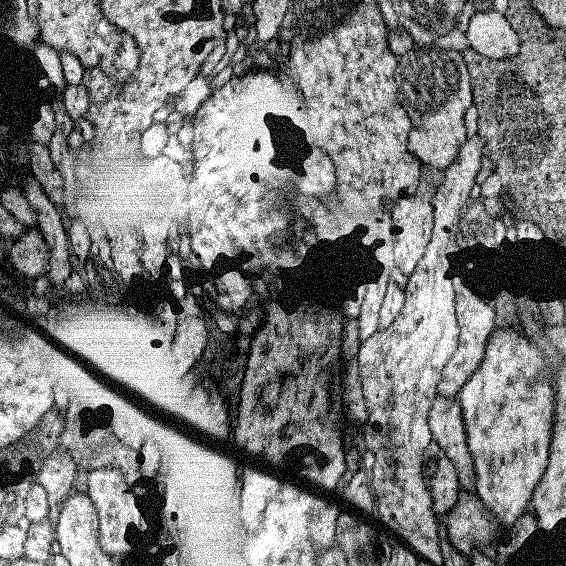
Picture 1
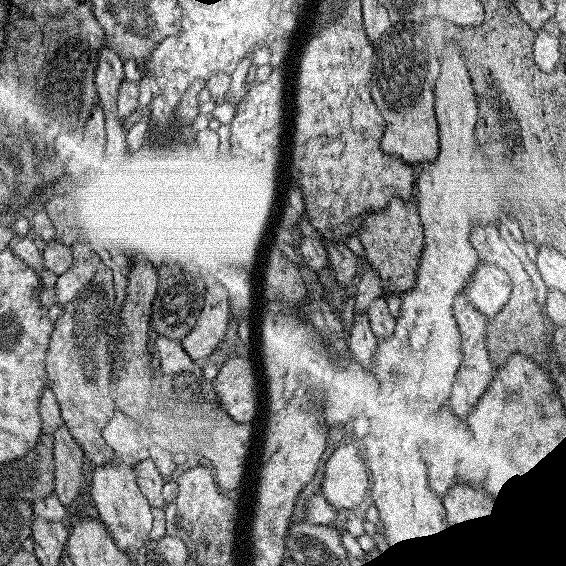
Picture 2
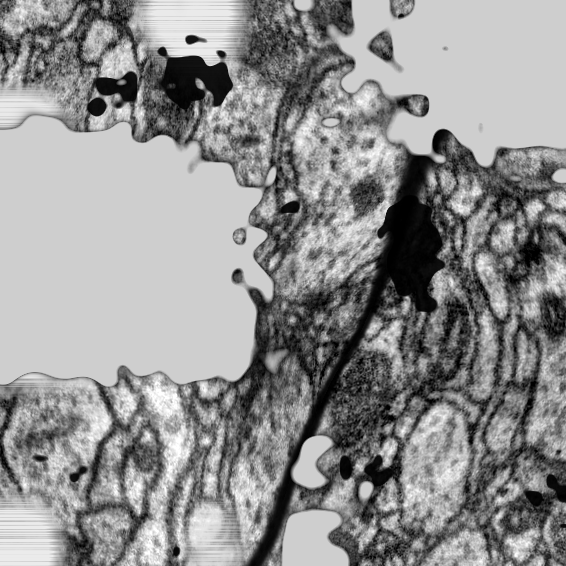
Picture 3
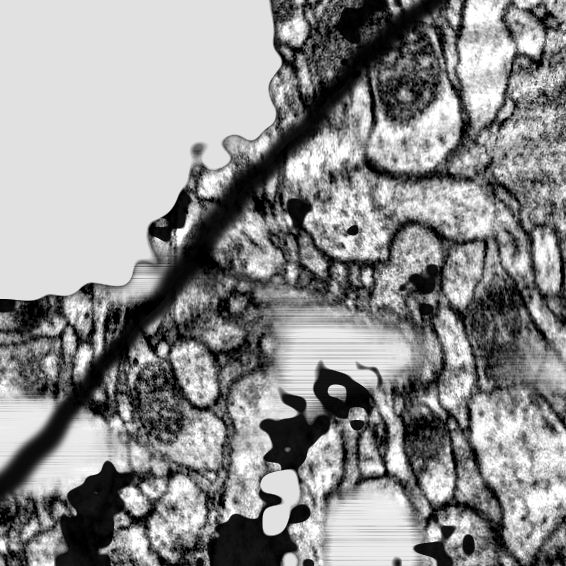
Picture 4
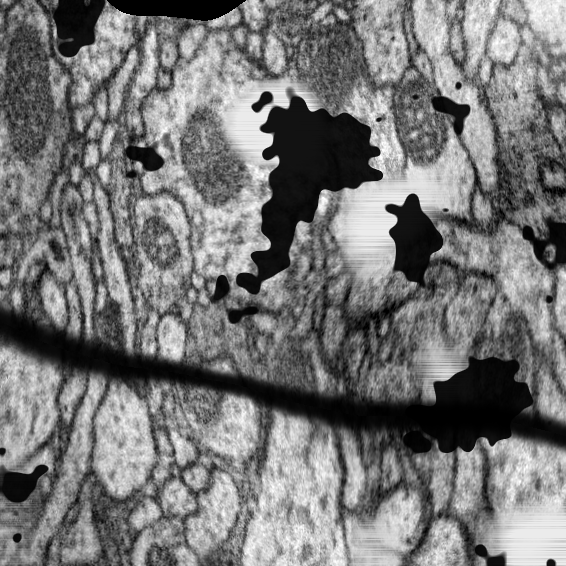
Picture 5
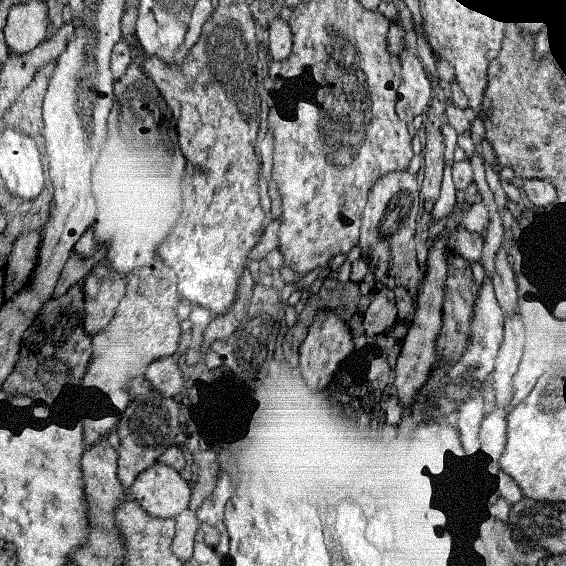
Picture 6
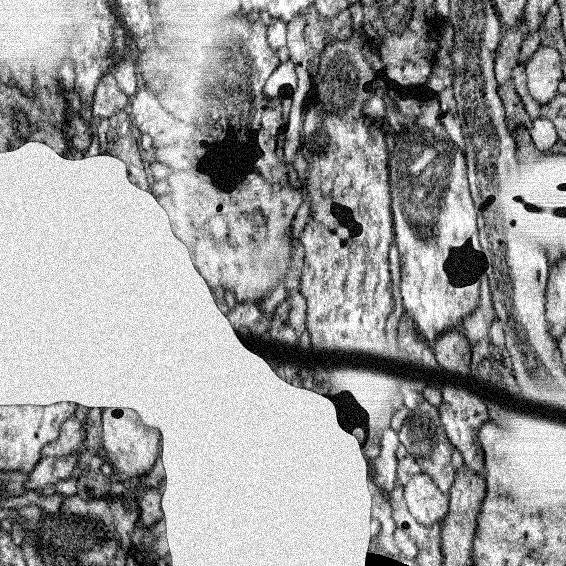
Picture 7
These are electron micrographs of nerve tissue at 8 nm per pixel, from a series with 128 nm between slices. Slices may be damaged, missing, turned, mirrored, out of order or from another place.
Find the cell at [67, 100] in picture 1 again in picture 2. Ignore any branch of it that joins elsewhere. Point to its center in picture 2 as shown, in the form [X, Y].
[128, 92]

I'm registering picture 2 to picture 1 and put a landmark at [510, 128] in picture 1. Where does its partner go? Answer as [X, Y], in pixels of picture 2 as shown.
[482, 100]

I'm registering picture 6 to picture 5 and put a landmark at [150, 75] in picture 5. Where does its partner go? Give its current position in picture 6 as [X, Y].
[400, 49]

